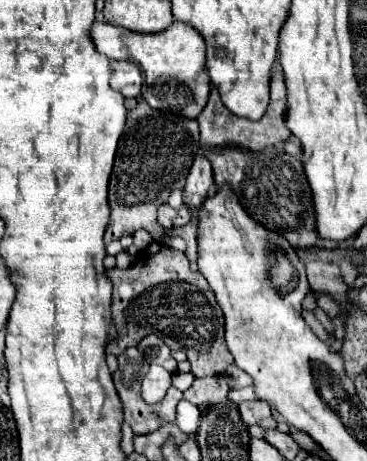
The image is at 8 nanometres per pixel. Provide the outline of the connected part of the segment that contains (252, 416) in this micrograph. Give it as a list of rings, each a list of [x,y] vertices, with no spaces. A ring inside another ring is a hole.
[[[241,402],[239,404],[239,414],[247,424],[257,424],[263,418],[271,416],[271,408],[267,402]]]

